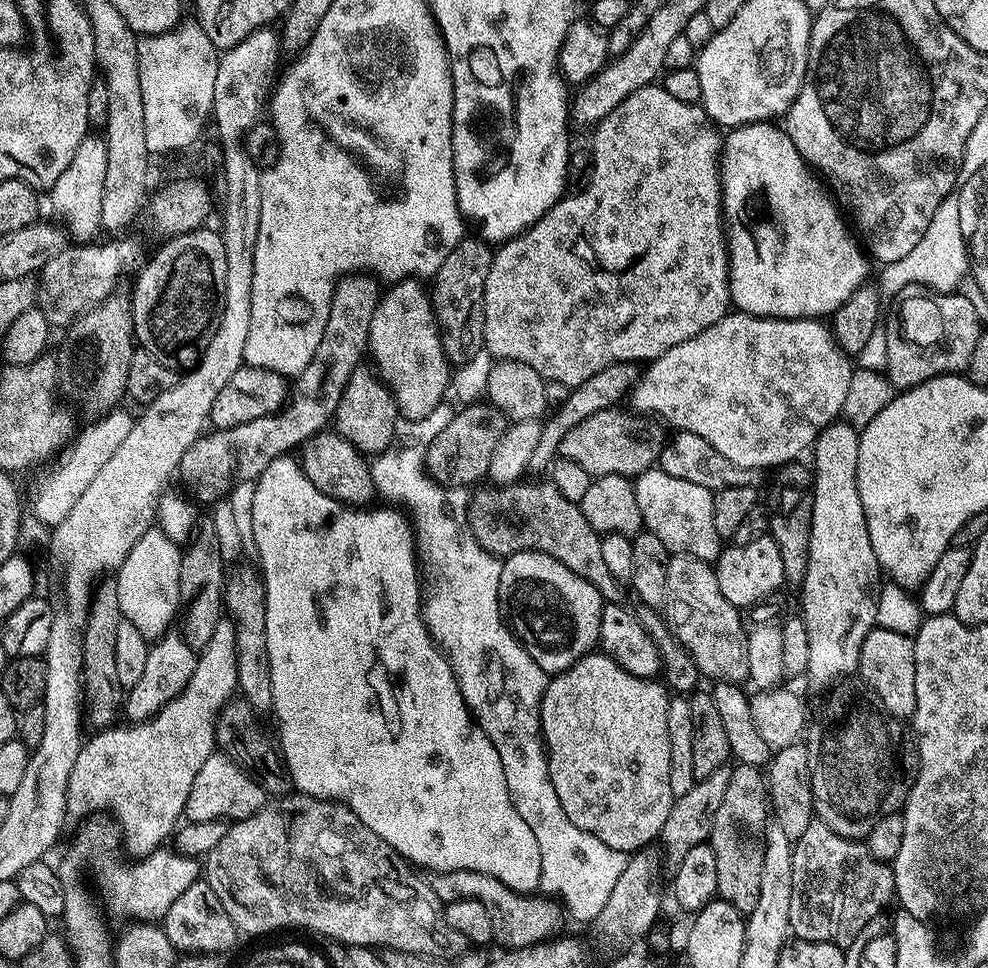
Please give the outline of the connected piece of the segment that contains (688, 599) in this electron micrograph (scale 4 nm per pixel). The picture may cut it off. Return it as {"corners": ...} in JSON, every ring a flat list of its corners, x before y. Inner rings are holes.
{"corners":[[686,554,669,555,666,566,666,602,662,615,668,621,672,636,690,654,701,677,709,681,748,680,746,627,740,621,741,609,736,608,722,595,715,567,709,561]]}

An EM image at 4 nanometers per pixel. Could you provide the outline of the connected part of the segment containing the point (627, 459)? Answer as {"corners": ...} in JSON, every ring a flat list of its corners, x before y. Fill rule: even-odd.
{"corners":[[615,407,605,408,603,412,596,412,587,416,582,422,574,426,562,438,559,455,570,462,580,462,582,470,596,476,606,476,613,472,619,476,635,478,647,468,653,467,658,460,658,443,652,437,652,432,644,424,635,420,635,415,627,416]]}

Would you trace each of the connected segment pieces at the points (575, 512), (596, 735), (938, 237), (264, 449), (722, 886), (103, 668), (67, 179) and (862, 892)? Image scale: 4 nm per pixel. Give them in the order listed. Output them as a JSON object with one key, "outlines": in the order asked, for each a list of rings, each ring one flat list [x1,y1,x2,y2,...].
{"outlines":[[[521,478,512,484,488,482,477,487,473,491,477,492,473,494,472,500,470,496,466,504,468,529,485,552,492,556,503,558,519,552,545,552,550,554,550,558,558,558,558,562,570,566,574,574,586,578,586,582,593,584,605,601,619,601,622,584,614,578,614,574,610,574,610,569,606,567,606,562,602,558,601,533,595,532,590,522,586,522,586,514,582,514,579,504,570,502,570,498,564,497,562,490,558,490,556,484,547,479,544,479,545,481,540,479,544,478]],[[593,650,578,662,574,662,574,666,570,666,565,672,555,673,549,679,540,703,540,732,544,736,544,746,548,753,550,782,554,786,554,794,558,794,558,802,562,802,562,810,566,810,566,818,570,818,570,822,574,822,578,830,594,834,598,842,606,842,606,846,619,852,631,854,647,849,651,845,648,843,655,841,666,826,666,818,670,818,674,797,670,790,670,730,666,726,669,699,669,689,659,679,647,680,630,674,603,652]],[[958,195,946,197,938,210,934,210,934,218,930,218,930,226,926,226,918,246,914,246,906,258,898,258,898,262,890,262,879,269,878,287,881,297,899,297,905,290,911,289,908,288,911,284,925,284,928,287,925,289,936,294,952,294,959,289,956,287,960,279,967,277,970,272,966,228,962,220,960,224,960,216,962,209,958,206]],[[345,274,337,280,336,289,332,291,332,305,330,314,326,318,321,341,316,345,309,365,295,377,290,388,290,399,279,412,272,412,262,418,254,418,254,422,242,422,242,426,205,431,196,439,194,446,190,446,186,454,182,454,178,480,188,487,187,495,193,501,201,500,205,506,211,506,217,500,225,499,226,494,231,493,235,486,248,481,255,482,262,474,262,470,266,470,266,466,274,462,274,458,299,449,301,444,325,431,333,423,338,410,338,402,342,398,342,390,346,390,346,382,350,382,354,370,361,367,360,358,363,355,365,357,366,354,370,318,374,318,374,310,382,295,379,282,381,283,372,274]],[[737,763,732,768,726,794,712,816,710,843,718,862,718,896,742,913,750,913,758,903,758,886,762,886,764,829,770,823,766,776,757,765]],[[104,578,92,589,92,600,88,603,88,613,84,619,82,629,82,643,84,646,84,678,82,688,86,695,86,720,93,724,93,729,103,730,115,725,116,712,122,708,122,689,118,682,118,665,114,663,114,650,118,646,118,622,124,619,122,610,118,606,118,586,115,579]],[[89,134,78,142,78,150,74,150,74,158,70,158,70,166,62,170,58,182,50,189,52,208,61,216,63,227,77,241,92,242,101,235,102,229,102,190,106,186,106,142,104,136]],[[813,819,810,826,806,826,806,830,802,833,802,838,794,841,792,846,792,893,790,894,790,918,788,919,788,927,791,935,798,940,809,940,810,942,826,942,827,944,839,944,847,946,852,943,852,939,862,930,862,926,866,926,866,922,872,919,881,911,880,907,889,899,893,899,896,887,894,886,894,874,891,867,885,861,875,860,868,852,867,843,851,840,842,834,834,834,834,830,830,830,823,822]]]}

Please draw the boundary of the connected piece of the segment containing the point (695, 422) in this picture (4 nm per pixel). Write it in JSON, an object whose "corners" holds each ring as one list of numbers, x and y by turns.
{"corners":[[739,310,729,311,718,322,714,322,706,330,702,330,694,338,666,350,655,360,651,361,643,369,639,380,632,386,630,401,637,408,635,411,649,412,652,416,661,416,668,424,673,424,673,429,690,434,698,434,698,438,706,438,722,458,726,458,736,468,751,470,751,468,769,468,775,470,782,464,790,464,801,459,800,456,809,451,815,445,820,431,826,425,839,421,842,416,843,403,846,393,849,391,850,378,854,369,853,361,848,353,841,350,835,336,832,335,831,327,823,319,811,320,779,320,776,316,751,316,748,312]]}

